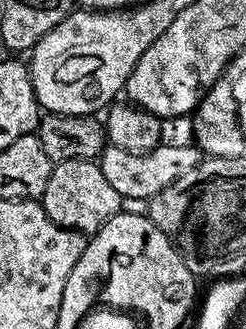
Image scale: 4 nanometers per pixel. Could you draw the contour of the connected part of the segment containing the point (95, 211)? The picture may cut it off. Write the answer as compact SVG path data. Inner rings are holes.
M89 158L54 163L41 201L49 220L67 230L77 230L84 236L94 234L121 210L117 188L111 187L109 180L105 180L105 172L101 172L98 161Z

